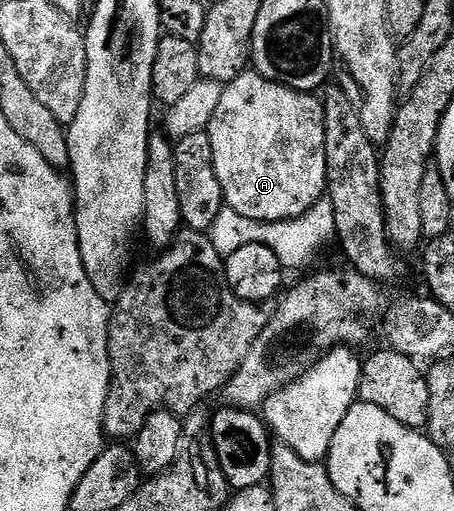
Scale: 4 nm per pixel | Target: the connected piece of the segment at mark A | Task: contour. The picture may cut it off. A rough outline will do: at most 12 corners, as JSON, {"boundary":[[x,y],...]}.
{"boundary":[[245,69],[206,133],[227,209],[289,222],[325,197],[315,93]]}

